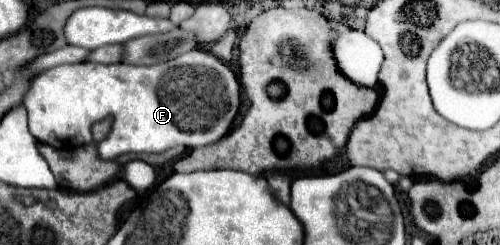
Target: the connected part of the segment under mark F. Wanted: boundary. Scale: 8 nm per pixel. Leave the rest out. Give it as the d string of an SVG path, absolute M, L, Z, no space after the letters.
M192 50L178 58L172 58L154 66L132 64L60 64L38 74L26 94L24 106L28 110L28 128L32 136L52 148L72 150L76 146L92 142L92 124L104 118L112 118L108 136L98 144L102 160L114 160L122 154L140 152L164 152L176 146L200 148L218 142L226 136L240 110L242 88L236 74L210 50Z

